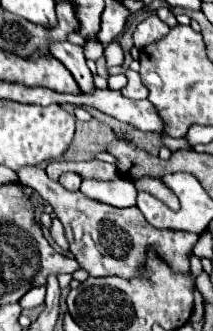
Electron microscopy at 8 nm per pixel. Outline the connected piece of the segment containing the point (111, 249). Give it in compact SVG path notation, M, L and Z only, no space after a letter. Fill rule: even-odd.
M43 167L23 169L17 175L23 185L29 185L31 189L35 189L53 207L57 219L65 227L69 251L75 255L79 265L91 277L107 277L107 275L119 275L125 279L143 277L149 251L157 253L157 257L163 259L175 273L189 271L189 255L193 253L193 247L197 241L195 233L155 229L143 217L143 213L139 213L137 207L117 209L111 205L103 205L99 201L91 201L91 199L83 197L83 193L79 193L79 191L71 193L61 183L51 181Z

